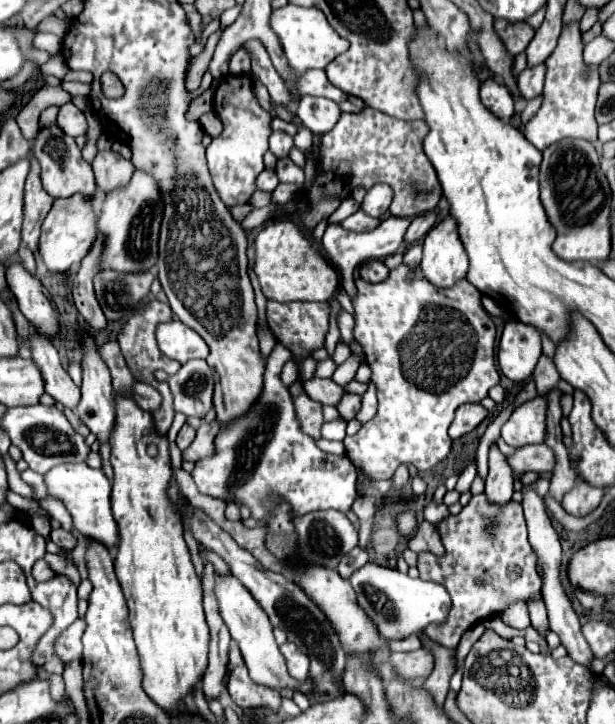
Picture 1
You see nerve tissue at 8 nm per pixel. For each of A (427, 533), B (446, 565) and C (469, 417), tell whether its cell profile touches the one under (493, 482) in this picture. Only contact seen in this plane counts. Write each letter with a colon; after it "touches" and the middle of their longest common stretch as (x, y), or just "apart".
A: apart
B: touches (495, 502)
C: apart

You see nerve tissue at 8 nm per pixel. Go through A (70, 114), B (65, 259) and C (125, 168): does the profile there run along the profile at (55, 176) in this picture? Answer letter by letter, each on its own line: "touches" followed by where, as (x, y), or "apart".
A: touches (62, 131)
B: touches (75, 196)
C: touches (94, 179)

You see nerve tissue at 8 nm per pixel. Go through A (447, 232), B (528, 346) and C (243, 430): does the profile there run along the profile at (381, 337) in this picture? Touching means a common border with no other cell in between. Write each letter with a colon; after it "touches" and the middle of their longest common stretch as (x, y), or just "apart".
A: touches (434, 283)
B: touches (495, 355)
C: touches (350, 459)

